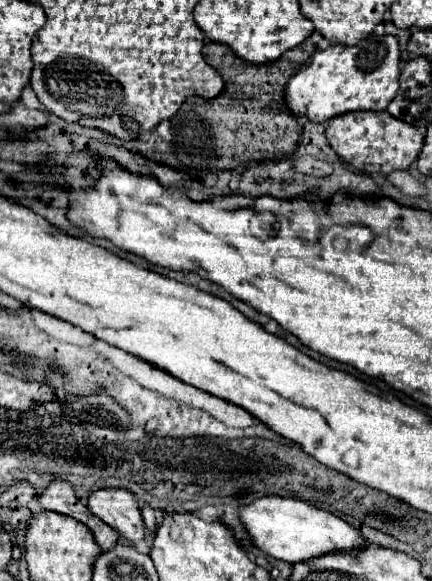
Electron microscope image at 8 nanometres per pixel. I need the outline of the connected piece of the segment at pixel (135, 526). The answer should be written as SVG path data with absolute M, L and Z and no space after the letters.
M97 490L89 496L87 508L113 530L117 530L123 538L131 542L139 542L145 538L145 524L139 512L139 504L129 490Z

